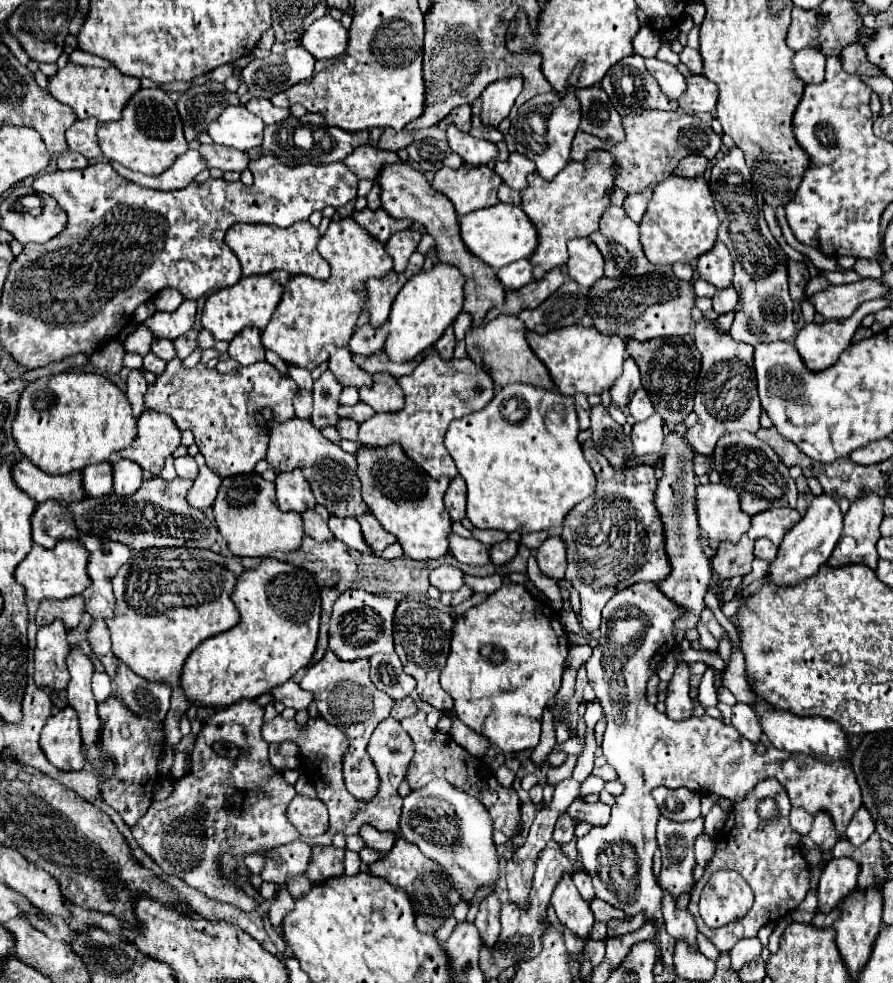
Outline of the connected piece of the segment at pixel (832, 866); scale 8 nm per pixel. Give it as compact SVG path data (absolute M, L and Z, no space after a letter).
M843 857L827 861L817 887L819 911L823 913L833 911L837 903L857 887L857 875L859 875L859 863L853 859Z

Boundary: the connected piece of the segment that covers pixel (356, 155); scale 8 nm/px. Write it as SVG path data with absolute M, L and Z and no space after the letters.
M365 145L365 147L357 147L357 151L353 151L343 163L359 177L359 179L371 179L375 181L381 167L387 163L397 163L399 157L397 153L389 153L389 151L381 151L373 145Z

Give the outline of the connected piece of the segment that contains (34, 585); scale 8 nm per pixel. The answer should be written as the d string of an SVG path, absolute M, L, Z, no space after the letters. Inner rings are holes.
M61 539L53 549L43 549L35 545L27 555L27 559L19 563L15 579L25 587L27 597L33 601L65 599L83 593L89 587L87 563L89 563L89 551L79 543L79 539Z

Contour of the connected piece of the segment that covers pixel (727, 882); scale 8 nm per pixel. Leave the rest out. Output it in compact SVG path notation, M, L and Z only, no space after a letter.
M733 871L713 873L699 901L699 911L709 927L721 927L739 919L753 905L753 893L741 875Z

